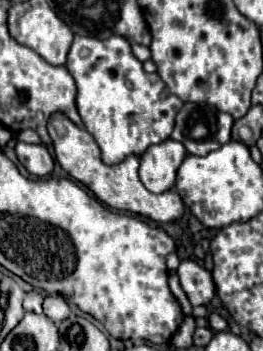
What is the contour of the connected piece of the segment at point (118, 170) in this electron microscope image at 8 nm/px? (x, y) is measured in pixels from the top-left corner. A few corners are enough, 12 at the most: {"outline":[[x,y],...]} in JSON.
{"outline":[[59,112],[47,128],[71,178],[103,204],[157,224],[183,218],[175,190],[153,194],[139,158],[103,164],[93,136]]}

